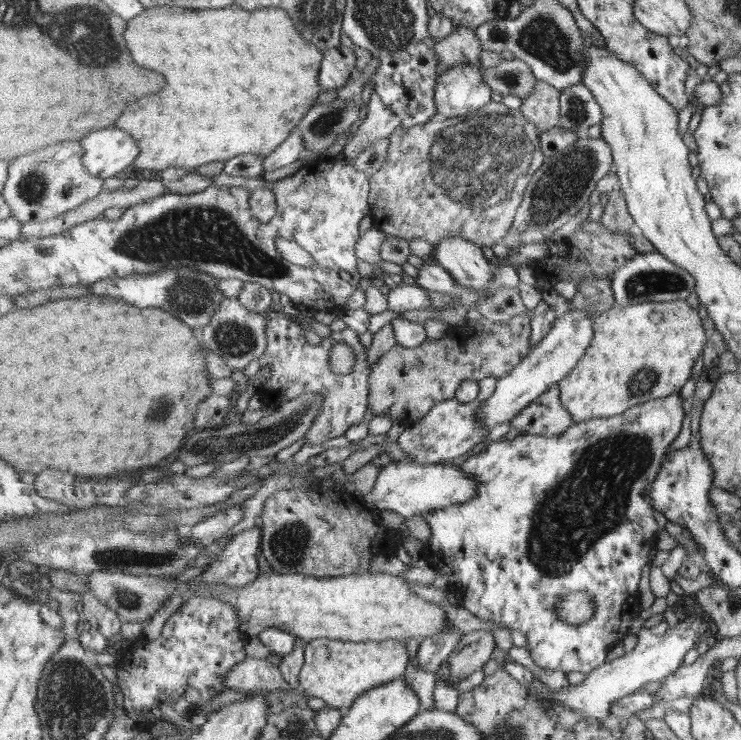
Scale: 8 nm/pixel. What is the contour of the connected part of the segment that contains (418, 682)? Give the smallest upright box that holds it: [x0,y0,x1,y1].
[405,638,437,711]

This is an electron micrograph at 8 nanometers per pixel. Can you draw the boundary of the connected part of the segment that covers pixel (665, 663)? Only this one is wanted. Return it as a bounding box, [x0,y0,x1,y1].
[537,607,711,720]

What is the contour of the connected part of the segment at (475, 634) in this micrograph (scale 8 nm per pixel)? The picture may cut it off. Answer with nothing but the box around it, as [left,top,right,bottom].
[449,629,495,683]

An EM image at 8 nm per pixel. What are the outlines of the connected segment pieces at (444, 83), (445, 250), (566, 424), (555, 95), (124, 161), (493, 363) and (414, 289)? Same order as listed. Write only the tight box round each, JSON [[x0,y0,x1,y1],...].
[[435,64,494,118],[434,236,495,290],[510,383,575,437],[520,80,561,131],[83,128,141,178],[369,310,533,422],[387,282,431,313]]

